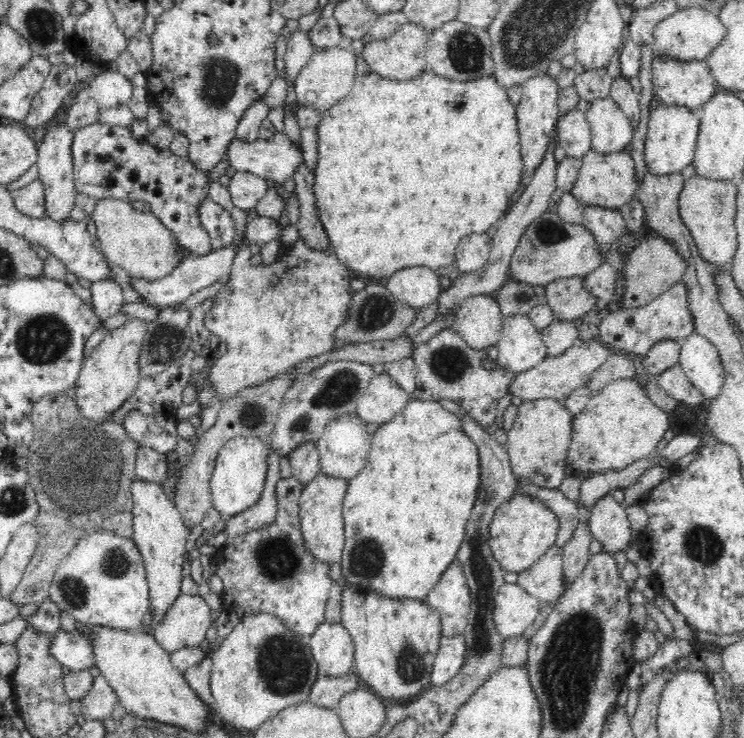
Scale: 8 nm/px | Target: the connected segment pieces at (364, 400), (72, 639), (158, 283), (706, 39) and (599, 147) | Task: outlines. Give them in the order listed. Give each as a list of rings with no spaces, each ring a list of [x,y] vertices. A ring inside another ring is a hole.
[[[388,373],[374,375],[356,402],[355,412],[366,423],[384,424],[400,414],[412,398]]]
[[[82,629],[72,632],[58,630],[48,651],[70,671],[87,670],[96,665],[94,647]]]
[[[233,241],[230,246],[220,248],[220,250],[213,249],[208,252],[206,256],[190,256],[180,263],[168,276],[164,278],[149,281],[146,279],[138,279],[131,277],[130,284],[138,292],[142,302],[155,307],[168,307],[180,304],[186,300],[190,295],[202,290],[212,284],[216,284],[218,280],[222,280],[231,271],[234,258],[237,256],[237,246]]]
[[[698,7],[678,9],[654,27],[652,47],[657,56],[665,56],[665,58],[673,58],[682,62],[684,60],[704,61],[720,44],[726,33],[727,28],[714,12]]]
[[[608,96],[589,103],[585,112],[590,132],[591,148],[600,154],[616,153],[631,144],[634,129],[618,103]]]

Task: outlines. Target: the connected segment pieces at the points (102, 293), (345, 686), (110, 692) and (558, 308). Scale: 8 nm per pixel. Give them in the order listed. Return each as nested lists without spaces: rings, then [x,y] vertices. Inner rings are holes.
[[[102,279],[90,285],[90,297],[94,312],[101,321],[118,314],[125,303],[122,289],[114,279]]]
[[[347,673],[340,677],[319,674],[310,692],[309,703],[321,708],[336,710],[342,696],[358,690],[358,676]]]
[[[101,675],[93,678],[92,691],[81,700],[82,715],[88,721],[110,718],[114,706],[119,702],[115,691]]]
[[[578,276],[548,283],[543,296],[545,304],[561,323],[574,323],[583,314],[593,310],[598,301],[598,298],[583,287],[583,277]]]

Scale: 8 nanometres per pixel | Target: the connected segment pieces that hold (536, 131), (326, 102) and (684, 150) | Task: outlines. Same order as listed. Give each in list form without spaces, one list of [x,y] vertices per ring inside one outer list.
[[[547,73],[525,80],[520,87],[521,99],[515,106],[519,143],[523,158],[523,172],[532,174],[540,166],[540,162],[542,162],[548,146],[550,146],[550,136],[558,123],[559,110],[557,104],[558,93],[561,89],[555,79],[547,75]]]
[[[347,43],[324,50],[315,50],[295,80],[296,105],[310,106],[322,112],[348,96],[355,82],[356,57]]]
[[[662,104],[650,110],[644,143],[644,162],[647,170],[654,176],[662,177],[681,172],[684,167],[691,164],[699,133],[698,113],[685,106]]]

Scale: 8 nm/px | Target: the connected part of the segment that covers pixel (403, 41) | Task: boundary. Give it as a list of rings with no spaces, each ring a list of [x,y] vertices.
[[[408,21],[406,26],[400,26],[391,37],[382,40],[373,39],[366,43],[360,55],[372,73],[386,79],[410,80],[415,76],[420,76],[428,67],[424,56],[424,44],[418,44],[418,42],[424,42],[424,34],[422,34],[420,26],[418,28]]]

